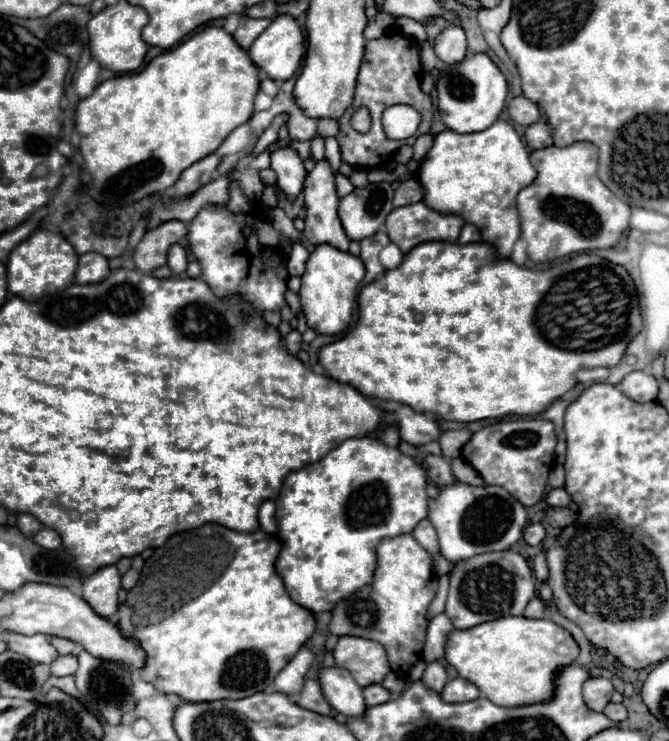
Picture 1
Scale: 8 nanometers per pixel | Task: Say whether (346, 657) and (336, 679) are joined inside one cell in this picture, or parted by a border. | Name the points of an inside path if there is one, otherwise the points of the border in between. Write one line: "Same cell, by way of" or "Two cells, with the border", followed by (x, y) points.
Two cells, with the border (335, 667), (348, 670), (348, 672), (352, 675), (352, 678), (354, 678), (354, 680), (361, 687), (363, 687)

